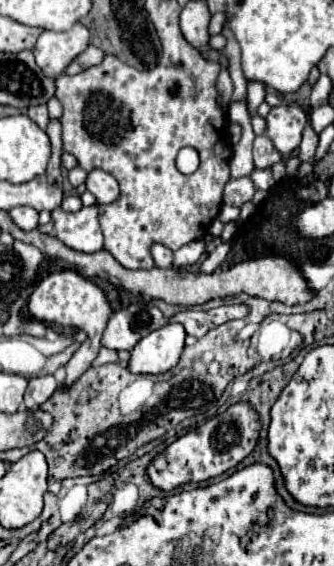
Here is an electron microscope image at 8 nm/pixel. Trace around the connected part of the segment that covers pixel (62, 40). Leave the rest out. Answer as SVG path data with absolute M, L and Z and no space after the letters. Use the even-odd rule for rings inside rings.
M81 23L71 27L69 31L55 33L43 31L35 43L33 55L43 73L51 79L57 79L65 73L67 65L81 55L89 45L89 29Z

